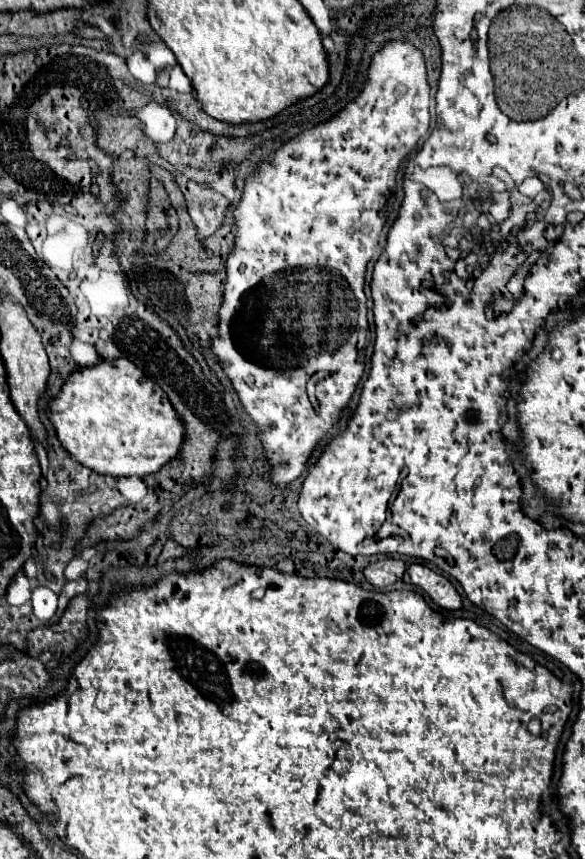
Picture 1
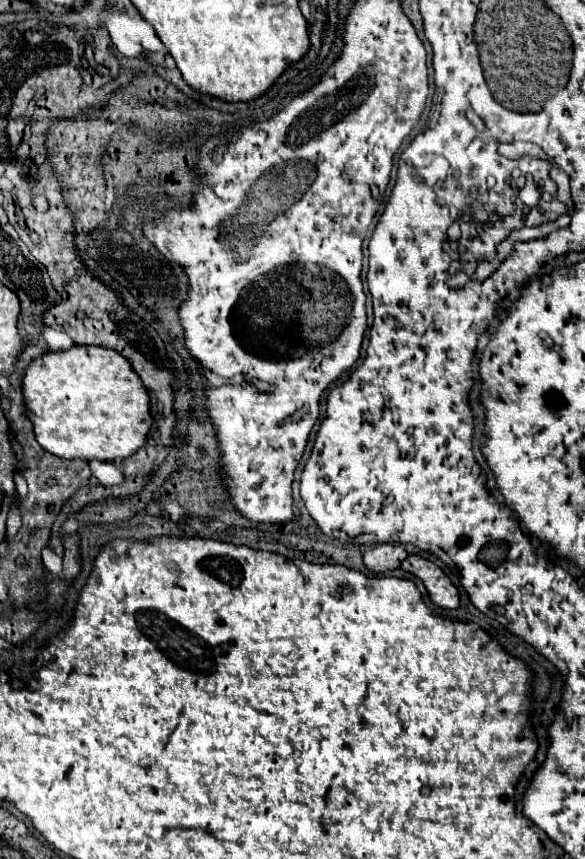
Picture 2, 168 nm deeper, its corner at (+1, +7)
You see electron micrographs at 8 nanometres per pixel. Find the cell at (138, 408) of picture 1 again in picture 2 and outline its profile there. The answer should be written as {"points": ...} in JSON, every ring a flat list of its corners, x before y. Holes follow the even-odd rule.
{"points":[[75,344,63,352,45,352,25,368,23,402,43,450,81,460,125,460,135,454,153,426,149,394,131,364,113,350]]}

